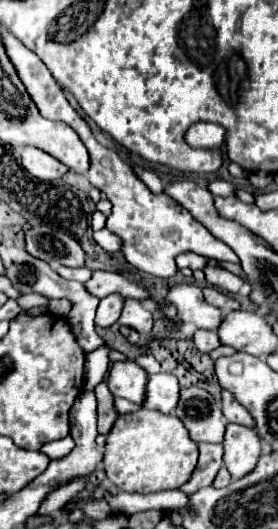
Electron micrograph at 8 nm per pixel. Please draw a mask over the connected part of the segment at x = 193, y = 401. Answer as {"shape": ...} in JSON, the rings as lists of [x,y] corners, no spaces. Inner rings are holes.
{"shape":[[[197,387],[181,389],[181,401],[175,407],[175,415],[187,427],[195,443],[223,443],[225,417],[215,399]]]}

